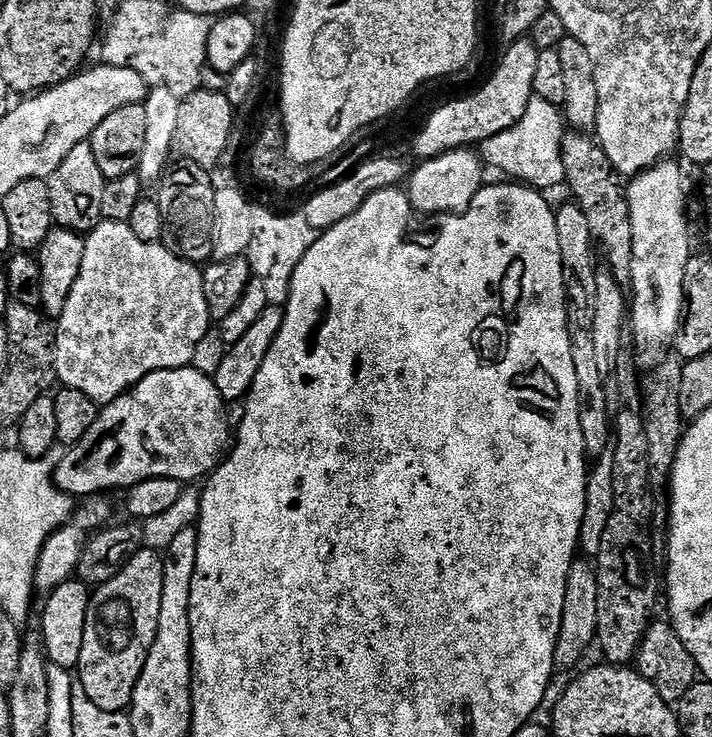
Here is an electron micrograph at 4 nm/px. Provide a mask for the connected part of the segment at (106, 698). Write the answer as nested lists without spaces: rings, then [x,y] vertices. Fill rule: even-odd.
[[[141,547],[140,551],[130,558],[130,562],[117,576],[110,578],[110,582],[99,585],[89,595],[88,609],[86,610],[86,634],[82,634],[82,658],[78,665],[78,679],[85,686],[86,694],[101,710],[123,712],[132,703],[134,686],[142,674],[142,666],[146,666],[146,658],[150,654],[150,646],[154,646],[154,638],[158,634],[158,610],[162,610],[162,574],[164,573],[164,558],[157,549]]]

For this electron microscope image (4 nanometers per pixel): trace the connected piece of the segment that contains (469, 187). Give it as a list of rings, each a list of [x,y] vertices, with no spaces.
[[[471,147],[455,148],[452,152],[441,152],[439,156],[432,157],[417,163],[411,169],[406,181],[408,201],[417,212],[425,216],[442,216],[445,214],[459,214],[465,212],[474,202],[481,188],[485,187],[484,172],[486,165]]]

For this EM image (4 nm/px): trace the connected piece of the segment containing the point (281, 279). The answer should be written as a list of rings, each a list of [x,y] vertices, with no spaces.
[[[256,210],[252,213],[250,223],[250,246],[246,253],[248,265],[252,268],[253,277],[262,282],[269,305],[283,306],[288,303],[288,291],[294,278],[294,270],[298,262],[306,258],[306,250],[314,246],[318,230],[310,226],[310,222],[306,222],[302,214],[279,216],[276,212]]]

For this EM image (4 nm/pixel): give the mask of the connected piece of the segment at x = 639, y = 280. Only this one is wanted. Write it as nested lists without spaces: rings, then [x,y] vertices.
[[[665,159],[633,177],[626,188],[627,202],[630,206],[631,238],[633,239],[634,261],[631,263],[630,290],[630,332],[634,334],[635,351],[641,363],[648,370],[665,357],[664,347],[671,345],[677,334],[677,327],[684,310],[684,284],[686,266],[694,248],[690,242],[688,216],[686,214],[686,190],[679,166],[673,159]]]

